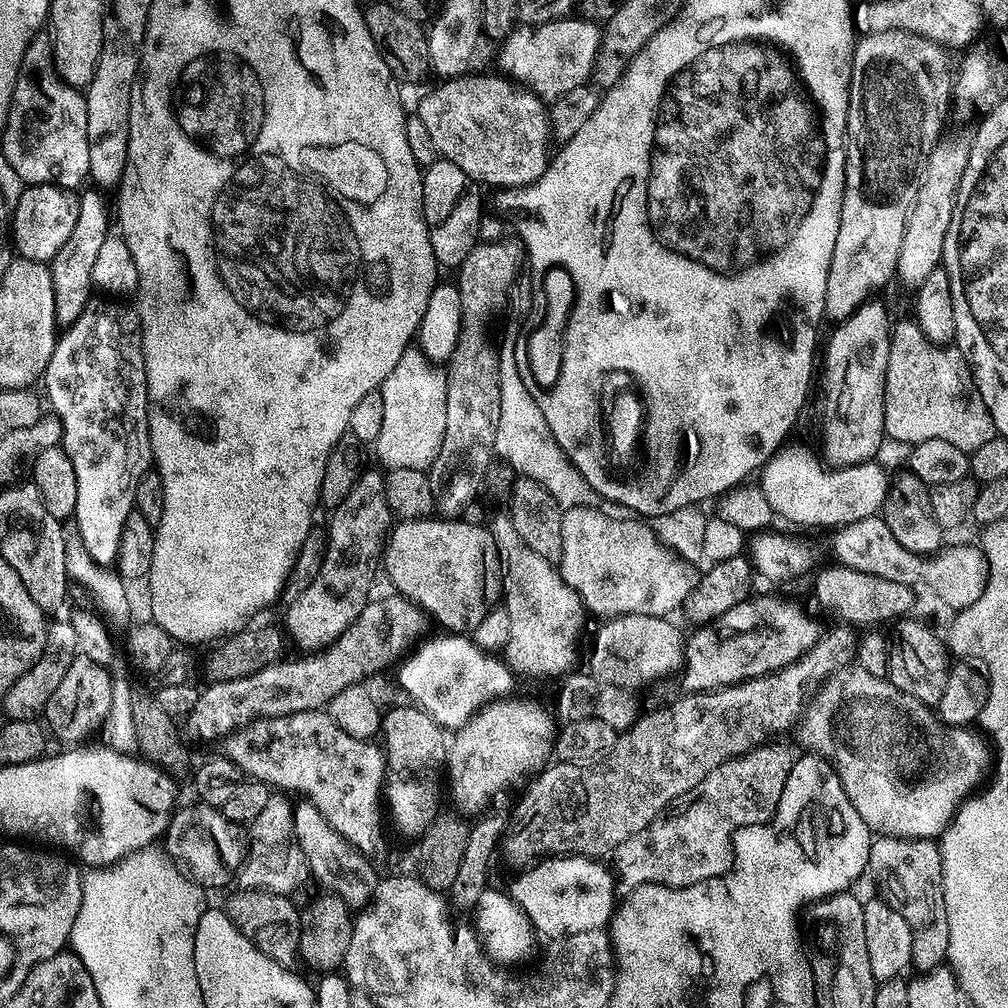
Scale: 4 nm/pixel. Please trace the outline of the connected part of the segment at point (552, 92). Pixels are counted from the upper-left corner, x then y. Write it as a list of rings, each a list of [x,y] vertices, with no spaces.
[[[561,18],[544,24],[516,26],[504,37],[500,48],[500,68],[512,84],[527,90],[537,99],[555,102],[570,90],[589,83],[588,75],[596,64],[596,51],[602,48],[602,28],[588,18]]]

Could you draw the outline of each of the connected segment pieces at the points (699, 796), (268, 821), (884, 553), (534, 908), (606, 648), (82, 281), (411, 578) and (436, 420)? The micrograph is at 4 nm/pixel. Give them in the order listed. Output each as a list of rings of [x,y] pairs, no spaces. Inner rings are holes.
[[[768,742],[759,748],[743,752],[733,760],[722,762],[695,790],[680,797],[663,813],[646,826],[646,830],[638,830],[622,846],[611,853],[611,867],[617,881],[631,890],[643,884],[665,884],[668,888],[685,888],[698,882],[706,882],[710,878],[724,876],[734,866],[734,837],[740,828],[751,824],[767,824],[776,812],[778,802],[782,798],[782,790],[786,786],[786,778],[792,769],[794,753],[784,744]]]
[[[273,794],[262,809],[262,814],[252,820],[248,854],[238,872],[241,889],[263,888],[266,892],[292,894],[304,879],[309,879],[308,860],[296,840],[294,804],[287,799],[291,800],[287,795]]]
[[[879,515],[840,526],[835,529],[834,535],[832,552],[843,567],[870,574],[878,580],[890,578],[890,582],[902,582],[913,590],[929,588],[951,610],[974,606],[974,602],[982,598],[982,590],[986,590],[988,559],[984,556],[984,549],[975,543],[949,543],[941,547],[939,552],[919,556],[916,552],[906,550],[906,546],[902,546],[902,542],[890,534],[890,526],[886,526]]]
[[[558,856],[544,858],[523,871],[516,882],[510,887],[510,895],[521,909],[528,915],[532,927],[541,937],[560,936],[567,938],[574,934],[582,934],[586,930],[603,929],[611,921],[614,909],[618,904],[618,895],[612,889],[614,876],[607,867],[603,868],[601,861],[587,856]]]
[[[626,614],[609,619],[596,640],[591,671],[597,681],[619,688],[640,690],[643,684],[656,684],[685,667],[685,637],[680,637],[671,619],[650,614]]]
[[[96,192],[79,193],[80,209],[78,210],[78,222],[74,222],[74,230],[70,230],[70,238],[66,238],[66,242],[62,242],[60,249],[50,258],[50,267],[52,269],[52,281],[54,282],[54,314],[56,315],[56,323],[61,329],[68,328],[82,314],[82,310],[86,310],[88,301],[93,299],[94,285],[92,281],[92,271],[94,270],[94,262],[97,261],[98,250],[102,247],[102,242],[109,235],[108,229],[108,212],[110,216],[110,208],[104,205],[104,200]]]
[[[425,518],[401,520],[386,540],[382,566],[397,593],[425,600],[433,616],[452,634],[470,634],[502,600],[502,555],[491,531],[480,524],[467,524],[464,518]]]
[[[409,346],[398,358],[398,366],[380,385],[382,394],[382,430],[374,445],[376,456],[385,469],[401,468],[427,473],[442,450],[442,438],[446,434],[446,390],[448,373],[428,359],[419,347]]]

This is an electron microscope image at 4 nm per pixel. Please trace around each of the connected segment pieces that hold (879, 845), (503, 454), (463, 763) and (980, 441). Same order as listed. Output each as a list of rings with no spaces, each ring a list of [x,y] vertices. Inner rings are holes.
[[[877,835],[868,859],[870,876],[880,887],[879,895],[906,918],[912,928],[911,967],[920,974],[933,972],[947,961],[950,922],[946,922],[946,898],[942,886],[940,849],[932,840],[903,840],[901,836]]]
[[[508,342],[505,348],[499,349],[498,386],[500,387],[500,417],[496,427],[494,446],[496,456],[504,459],[521,477],[538,482],[550,494],[554,494],[554,502],[558,502],[561,510],[592,506],[597,503],[598,495],[567,454],[560,448],[538,410],[538,402],[534,402],[532,391],[522,382],[522,374],[518,374],[518,358],[515,343]]]
[[[497,698],[484,705],[473,714],[460,728],[455,729],[453,738],[446,748],[446,788],[452,791],[455,811],[461,817],[480,818],[495,800],[503,798],[515,788],[523,789],[537,774],[548,767],[554,756],[554,745],[558,733],[558,724],[536,700],[508,700]]]
[[[914,322],[900,324],[891,329],[890,358],[886,366],[884,387],[884,430],[889,441],[901,440],[907,446],[941,440],[950,448],[973,453],[998,433],[994,418],[972,374],[968,360],[955,346],[932,344]]]

